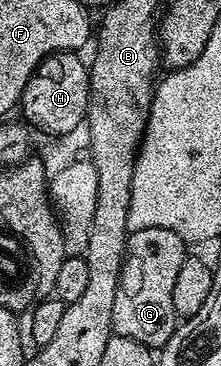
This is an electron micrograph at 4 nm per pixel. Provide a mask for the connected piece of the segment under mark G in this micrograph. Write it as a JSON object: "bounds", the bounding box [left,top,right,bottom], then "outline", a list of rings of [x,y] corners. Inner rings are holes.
{"bounds":[112,228,188,348],"outline":[[[144,228],[135,230],[126,239],[126,259],[122,262],[120,280],[116,284],[116,300],[112,300],[112,330],[114,334],[128,336],[151,348],[161,348],[174,335],[176,315],[172,308],[172,284],[176,284],[176,275],[180,264],[188,257],[187,243],[176,232],[168,228]]]}

